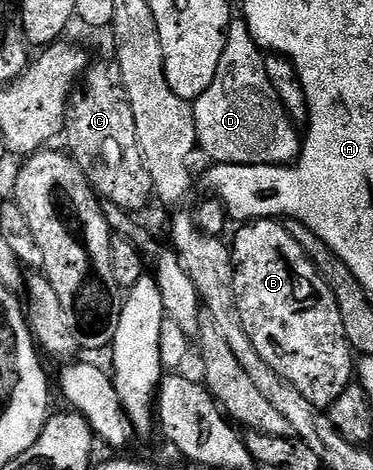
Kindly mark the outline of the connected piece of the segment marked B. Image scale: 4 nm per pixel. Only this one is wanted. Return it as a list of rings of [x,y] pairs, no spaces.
[[[255,219],[243,222],[239,227],[242,228],[234,235],[232,254],[234,257],[234,280],[236,281],[236,309],[240,309],[240,321],[244,321],[244,330],[248,332],[248,337],[252,337],[252,345],[256,345],[256,353],[260,353],[260,357],[264,357],[264,361],[276,371],[281,379],[290,383],[312,405],[328,409],[334,404],[336,397],[340,397],[340,393],[344,393],[344,389],[349,387],[355,378],[354,367],[356,371],[356,355],[351,351],[350,342],[344,333],[344,321],[340,321],[340,309],[336,297],[330,286],[324,281],[324,277],[314,267],[314,262],[306,256],[304,249],[300,249],[300,245],[296,245],[296,237],[292,237],[292,233],[288,233],[285,222],[276,219]]]

